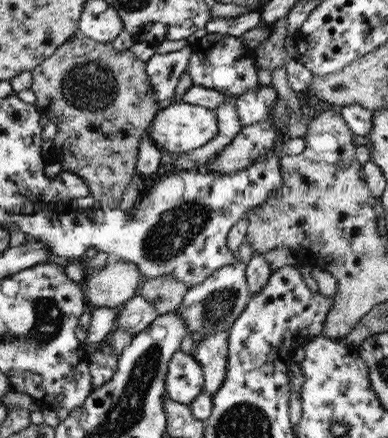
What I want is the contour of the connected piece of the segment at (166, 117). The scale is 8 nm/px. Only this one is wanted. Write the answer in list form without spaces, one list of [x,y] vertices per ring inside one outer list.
[[[169,102],[162,106],[151,125],[149,125],[149,136],[155,140],[155,144],[159,146],[159,149],[167,149],[173,154],[180,154],[189,151],[193,151],[206,143],[211,141],[211,138],[217,135],[217,116],[215,116],[215,110],[190,105],[189,103],[176,103]]]

